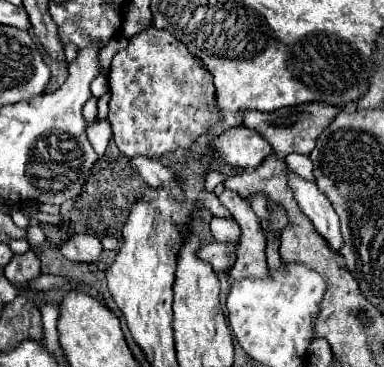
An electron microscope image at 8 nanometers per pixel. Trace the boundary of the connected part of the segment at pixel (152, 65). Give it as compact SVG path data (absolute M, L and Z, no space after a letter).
M154 25L130 37L128 47L114 55L108 73L108 85L112 93L110 113L108 113L108 121L112 125L112 137L116 147L130 159L160 157L180 147L190 149L194 147L200 135L210 131L220 121L212 73L208 73L208 69L200 63L200 59L196 59L172 33L156 29Z

